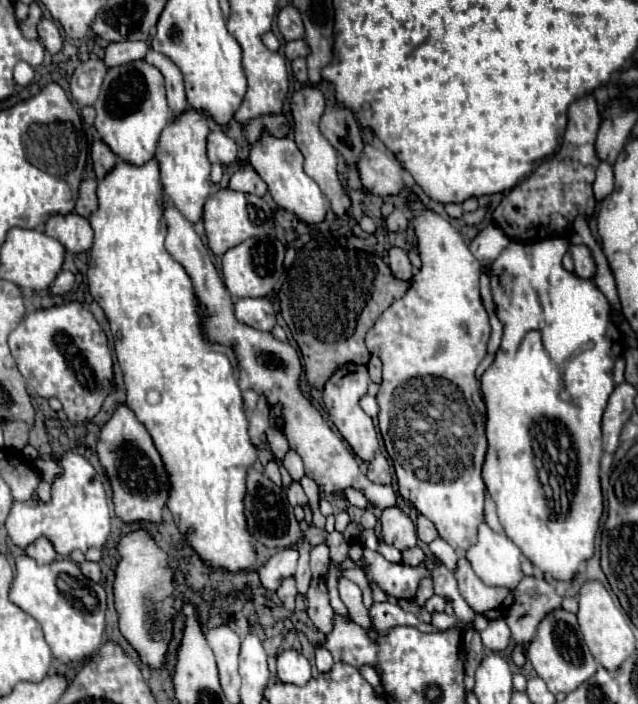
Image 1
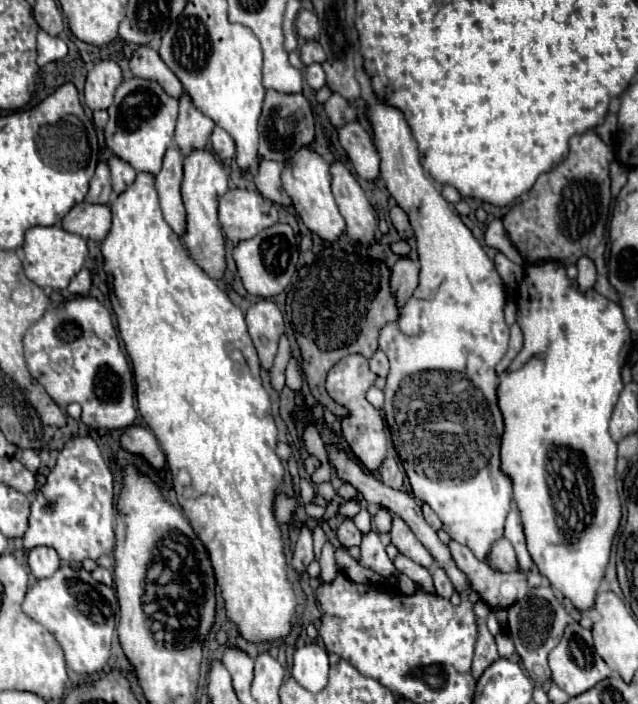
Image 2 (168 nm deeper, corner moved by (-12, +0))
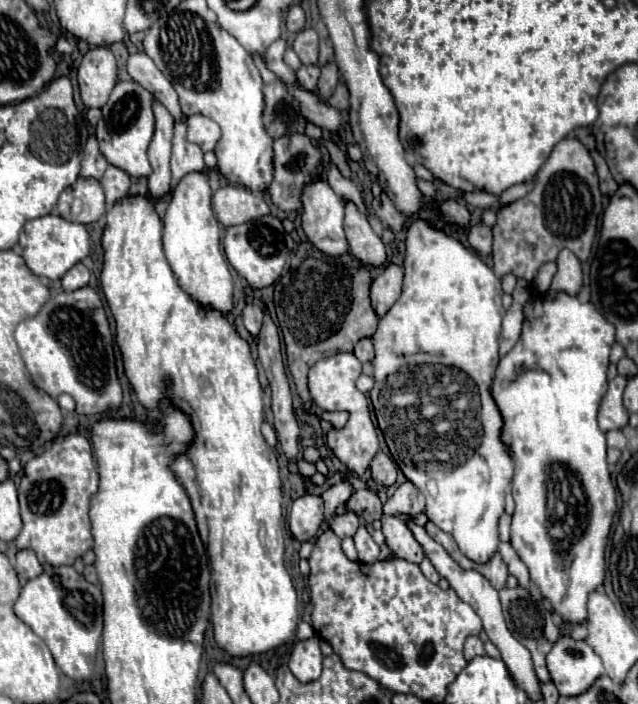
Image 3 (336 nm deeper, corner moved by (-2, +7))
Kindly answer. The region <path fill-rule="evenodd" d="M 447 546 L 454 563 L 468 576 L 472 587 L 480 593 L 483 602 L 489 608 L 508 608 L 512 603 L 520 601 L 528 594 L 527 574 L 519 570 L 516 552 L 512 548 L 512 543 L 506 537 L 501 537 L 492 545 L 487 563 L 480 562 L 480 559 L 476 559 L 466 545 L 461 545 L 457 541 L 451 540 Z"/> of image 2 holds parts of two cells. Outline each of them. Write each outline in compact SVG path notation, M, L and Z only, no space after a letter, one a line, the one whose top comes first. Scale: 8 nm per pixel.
M501 537L492 545L487 564L502 572L519 570L516 552L509 539Z
M451 540L447 546L454 563L468 576L472 587L480 593L489 608L508 608L528 594L527 574L524 572L498 571L487 563L480 562L466 545L457 541Z

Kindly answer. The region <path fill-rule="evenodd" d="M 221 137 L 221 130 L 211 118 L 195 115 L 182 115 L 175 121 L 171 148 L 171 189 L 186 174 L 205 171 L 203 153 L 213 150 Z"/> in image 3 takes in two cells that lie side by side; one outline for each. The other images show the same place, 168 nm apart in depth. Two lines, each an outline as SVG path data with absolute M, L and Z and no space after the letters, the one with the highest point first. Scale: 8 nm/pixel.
M200 114L187 117L187 140L201 148L203 153L213 150L221 137L221 130L211 118Z
M187 115L175 121L171 148L171 189L186 174L194 171L205 171L203 151L198 145L187 140Z

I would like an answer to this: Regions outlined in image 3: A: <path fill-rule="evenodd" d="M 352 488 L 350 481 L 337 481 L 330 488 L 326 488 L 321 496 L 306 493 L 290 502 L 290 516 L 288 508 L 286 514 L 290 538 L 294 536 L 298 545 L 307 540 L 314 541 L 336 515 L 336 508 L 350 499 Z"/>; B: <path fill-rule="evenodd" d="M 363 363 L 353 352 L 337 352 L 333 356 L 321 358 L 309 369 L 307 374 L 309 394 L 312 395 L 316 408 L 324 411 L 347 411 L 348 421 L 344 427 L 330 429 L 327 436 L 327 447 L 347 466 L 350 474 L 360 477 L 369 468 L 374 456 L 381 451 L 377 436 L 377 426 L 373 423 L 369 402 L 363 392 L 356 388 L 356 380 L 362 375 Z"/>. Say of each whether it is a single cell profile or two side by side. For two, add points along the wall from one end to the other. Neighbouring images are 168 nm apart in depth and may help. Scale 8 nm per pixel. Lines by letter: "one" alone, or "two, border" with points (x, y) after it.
A: two, border (321, 496), (323, 502), (322, 518), (326, 524)
B: one

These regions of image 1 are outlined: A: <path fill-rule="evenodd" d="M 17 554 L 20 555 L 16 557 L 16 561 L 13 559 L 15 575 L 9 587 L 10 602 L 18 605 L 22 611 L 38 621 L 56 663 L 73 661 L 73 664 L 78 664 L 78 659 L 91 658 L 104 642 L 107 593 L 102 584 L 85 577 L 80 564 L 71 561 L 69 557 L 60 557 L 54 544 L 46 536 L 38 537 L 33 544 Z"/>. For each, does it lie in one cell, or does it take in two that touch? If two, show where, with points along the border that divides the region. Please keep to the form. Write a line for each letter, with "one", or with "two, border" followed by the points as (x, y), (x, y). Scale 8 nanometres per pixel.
A: two, border (22, 551), (38, 563), (50, 562), (59, 557)

